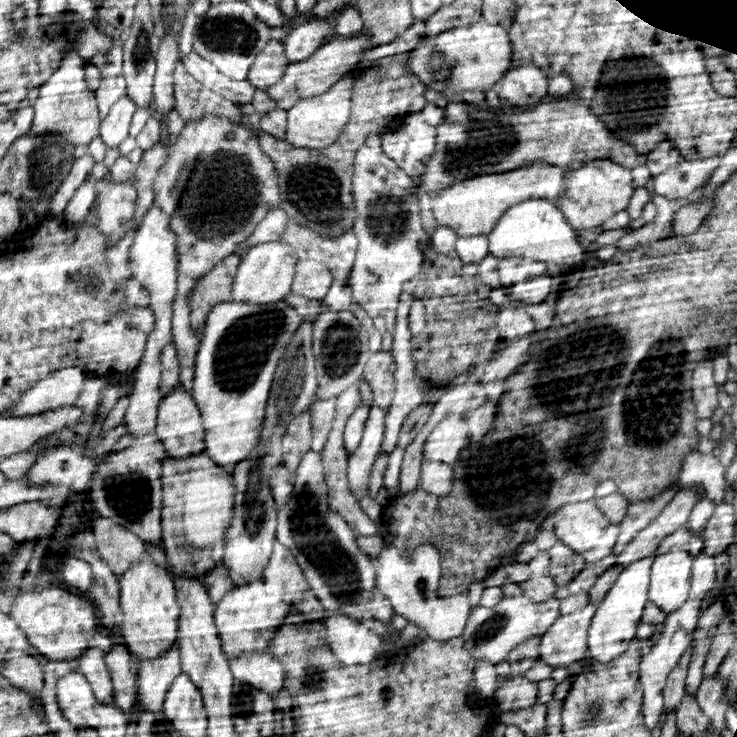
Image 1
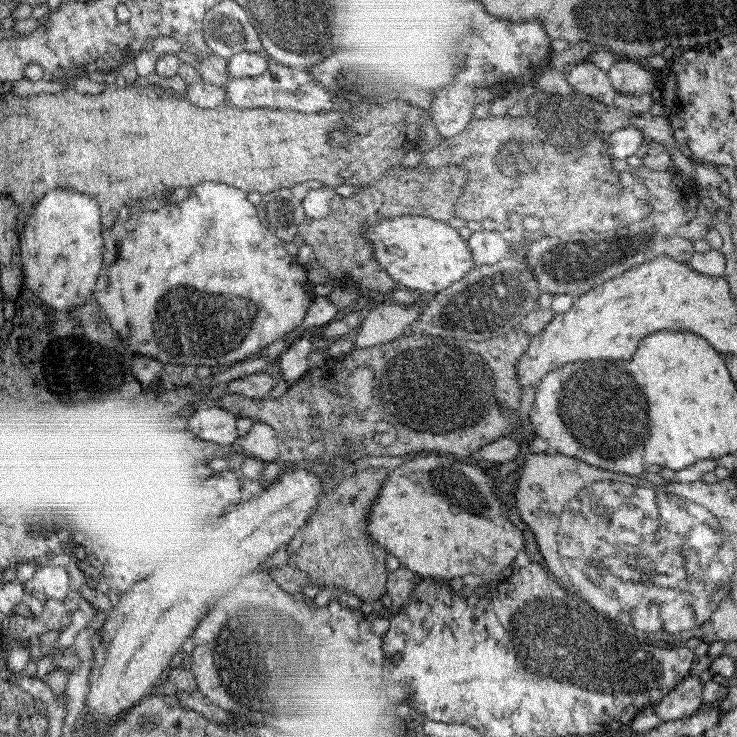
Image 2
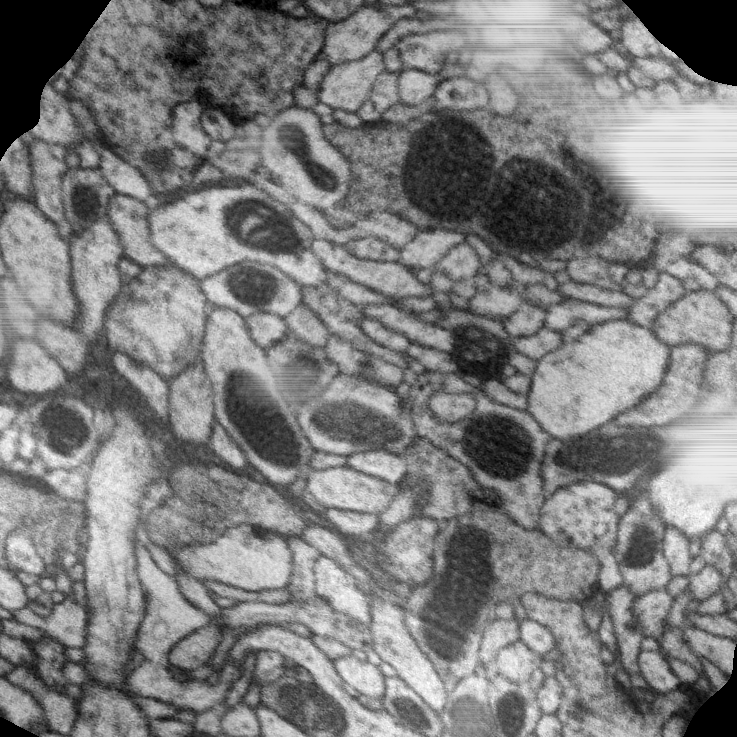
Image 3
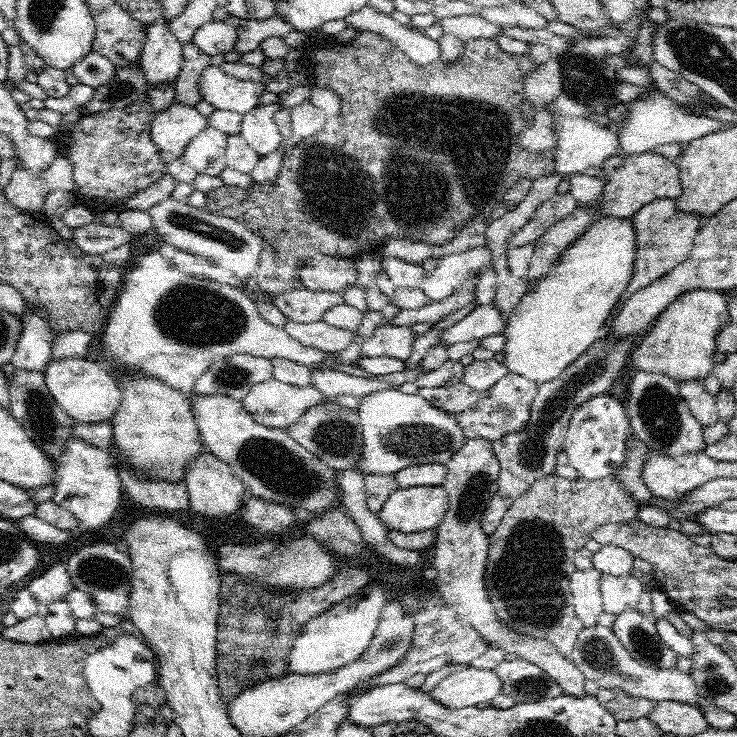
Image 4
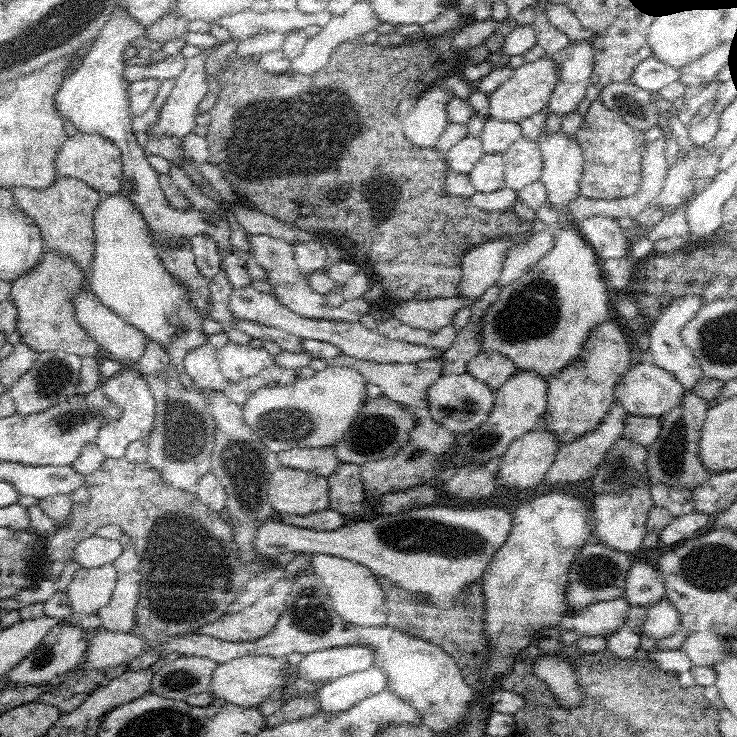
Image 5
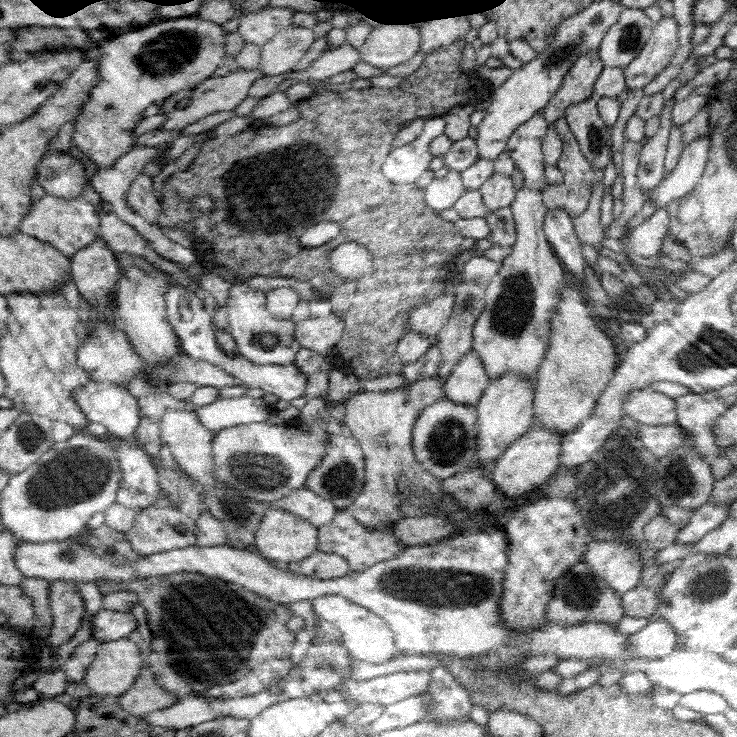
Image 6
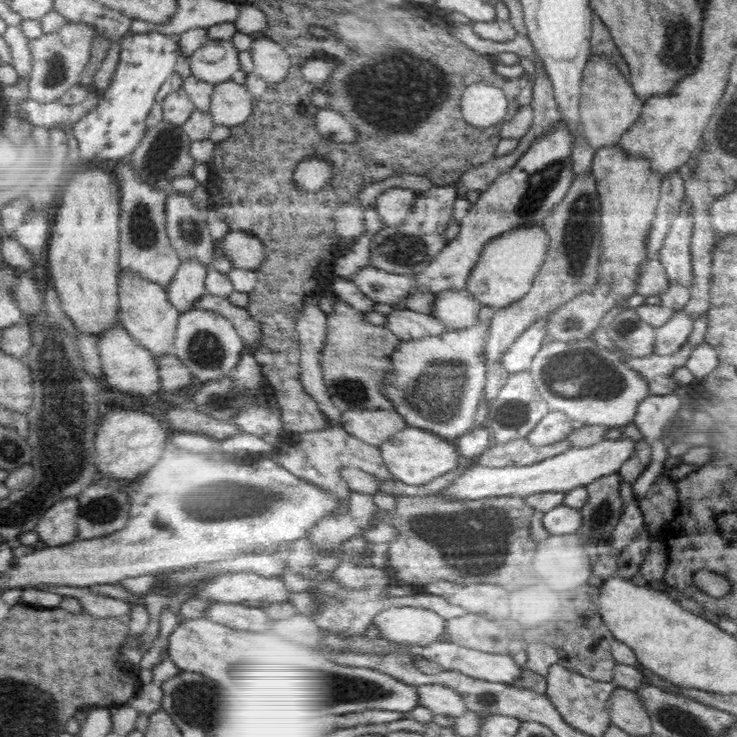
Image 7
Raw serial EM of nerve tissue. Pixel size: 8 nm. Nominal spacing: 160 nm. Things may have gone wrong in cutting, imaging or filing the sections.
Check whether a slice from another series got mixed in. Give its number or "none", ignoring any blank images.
2

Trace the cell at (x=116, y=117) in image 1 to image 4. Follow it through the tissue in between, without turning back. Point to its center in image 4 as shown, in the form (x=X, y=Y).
(x=469, y=687)

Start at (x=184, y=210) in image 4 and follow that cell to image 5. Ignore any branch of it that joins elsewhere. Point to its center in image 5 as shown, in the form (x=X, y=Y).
(x=482, y=266)

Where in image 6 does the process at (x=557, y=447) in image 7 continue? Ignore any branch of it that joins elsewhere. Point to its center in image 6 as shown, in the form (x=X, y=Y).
(x=168, y=525)

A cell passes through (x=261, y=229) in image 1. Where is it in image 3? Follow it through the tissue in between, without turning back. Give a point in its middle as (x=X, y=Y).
(x=351, y=523)

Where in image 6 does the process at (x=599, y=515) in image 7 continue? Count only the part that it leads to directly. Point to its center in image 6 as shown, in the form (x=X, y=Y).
(x=66, y=603)

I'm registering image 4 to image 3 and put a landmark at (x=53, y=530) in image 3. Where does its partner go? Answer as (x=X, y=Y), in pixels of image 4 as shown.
(x=131, y=677)

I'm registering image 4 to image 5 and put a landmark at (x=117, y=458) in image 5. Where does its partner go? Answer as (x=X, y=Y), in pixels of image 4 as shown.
(x=590, y=481)

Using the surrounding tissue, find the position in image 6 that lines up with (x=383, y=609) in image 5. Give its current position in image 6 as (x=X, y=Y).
(x=391, y=649)

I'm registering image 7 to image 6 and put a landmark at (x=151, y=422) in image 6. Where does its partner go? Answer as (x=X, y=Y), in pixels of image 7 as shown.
(x=516, y=333)

